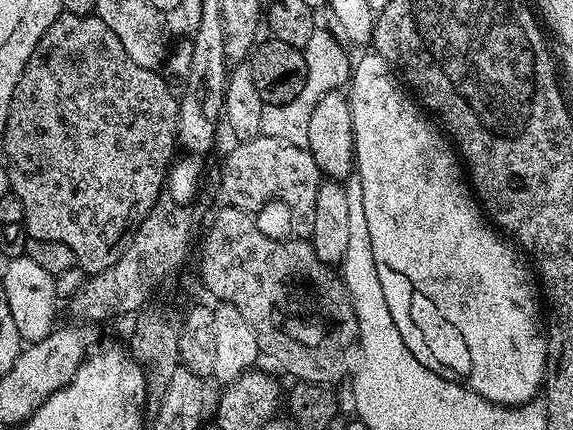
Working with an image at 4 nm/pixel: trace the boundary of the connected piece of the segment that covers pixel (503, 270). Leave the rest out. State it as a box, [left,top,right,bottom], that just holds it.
[348,55,546,406]

